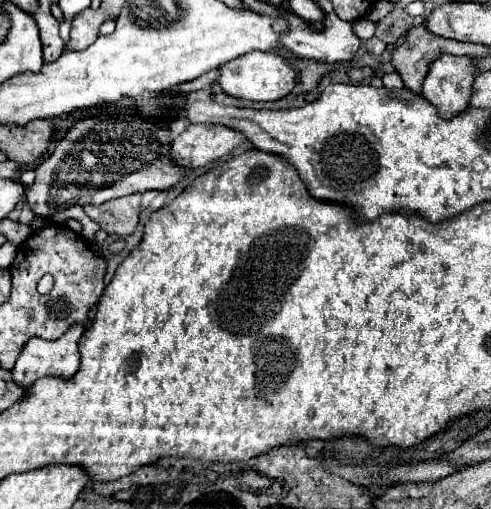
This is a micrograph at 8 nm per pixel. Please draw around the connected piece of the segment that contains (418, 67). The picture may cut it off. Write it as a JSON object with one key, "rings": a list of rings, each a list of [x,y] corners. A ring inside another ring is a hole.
{"rings":[[[417,24],[409,30],[405,46],[393,50],[393,64],[401,74],[405,86],[415,92],[421,92],[429,64],[443,52],[473,56],[471,42],[453,42],[447,38],[439,38],[427,32],[423,24]]]}

